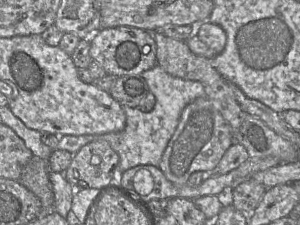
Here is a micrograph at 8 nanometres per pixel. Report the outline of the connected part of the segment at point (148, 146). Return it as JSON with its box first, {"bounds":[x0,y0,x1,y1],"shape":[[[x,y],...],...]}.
{"bounds":[57,64,206,174],"shape":[[[158,64],[142,72],[141,76],[146,81],[149,92],[155,97],[155,105],[150,112],[142,112],[138,107],[122,106],[126,115],[126,125],[122,131],[100,135],[63,135],[59,138],[57,149],[74,155],[92,141],[106,141],[119,155],[118,168],[121,174],[138,165],[159,167],[162,155],[177,128],[183,109],[195,99],[206,97],[206,93],[200,82],[174,77]]]}

